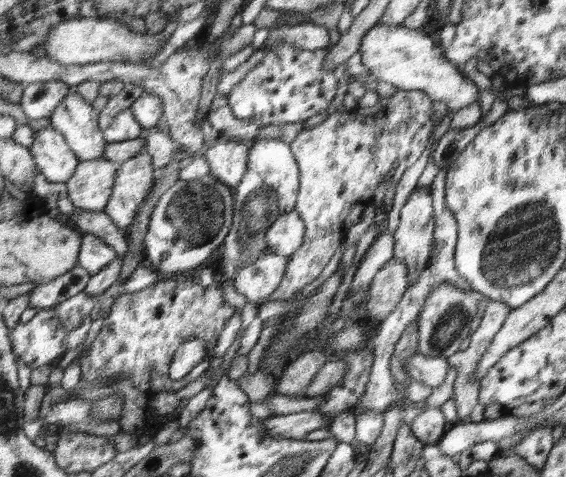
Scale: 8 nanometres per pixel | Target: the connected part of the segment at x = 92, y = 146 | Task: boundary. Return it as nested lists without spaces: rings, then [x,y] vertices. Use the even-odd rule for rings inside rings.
[[[72,88],[65,102],[50,118],[52,126],[64,133],[82,160],[100,159],[107,150],[107,141],[102,137],[98,125],[94,125],[92,113],[98,113],[92,103],[88,103],[83,95]]]

